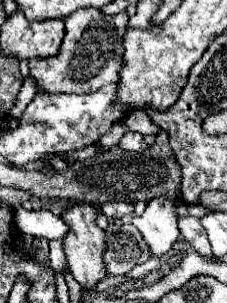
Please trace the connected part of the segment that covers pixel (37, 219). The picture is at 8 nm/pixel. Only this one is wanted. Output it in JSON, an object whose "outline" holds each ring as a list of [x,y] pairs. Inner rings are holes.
{"outline":[[[18,209],[16,211],[16,225],[20,229],[20,233],[28,233],[32,237],[44,237],[44,239],[62,239],[66,235],[66,223],[46,211],[46,209],[38,209],[38,211],[26,211],[26,209]]]}

